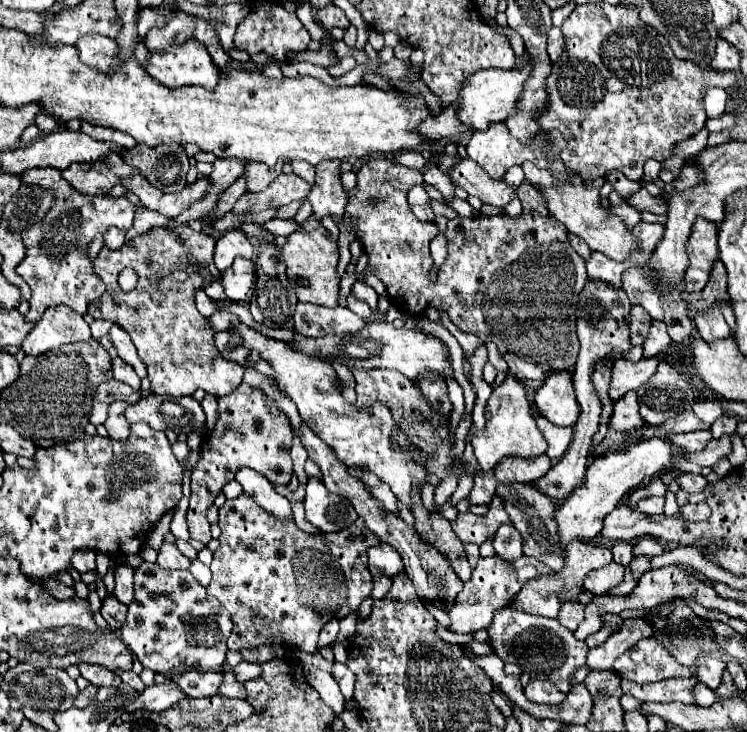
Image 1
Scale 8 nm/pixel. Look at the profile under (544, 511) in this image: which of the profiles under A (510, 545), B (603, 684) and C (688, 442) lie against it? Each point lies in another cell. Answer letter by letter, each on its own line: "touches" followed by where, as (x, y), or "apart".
A: touches (520, 536)
B: apart
C: apart

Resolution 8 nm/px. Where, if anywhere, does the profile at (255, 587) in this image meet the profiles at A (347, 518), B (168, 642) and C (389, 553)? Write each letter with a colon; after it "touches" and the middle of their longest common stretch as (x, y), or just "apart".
A: touches (341, 528)
B: touches (225, 611)
C: touches (367, 559)

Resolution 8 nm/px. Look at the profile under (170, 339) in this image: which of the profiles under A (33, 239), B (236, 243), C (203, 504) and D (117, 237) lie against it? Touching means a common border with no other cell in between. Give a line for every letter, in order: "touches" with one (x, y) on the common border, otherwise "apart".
A: touches (104, 289)
B: touches (213, 257)
C: touches (230, 392)
D: touches (115, 248)

